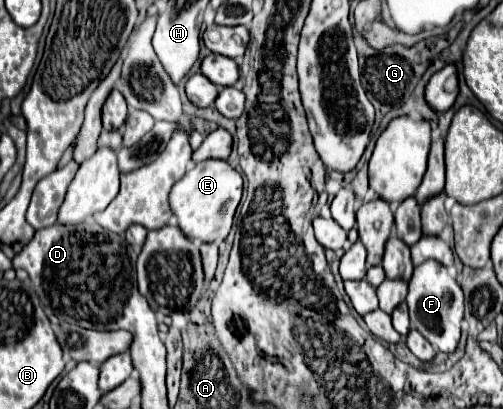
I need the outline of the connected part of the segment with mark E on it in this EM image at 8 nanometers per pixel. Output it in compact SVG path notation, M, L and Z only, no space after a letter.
M206 160L186 172L184 178L170 190L170 208L186 238L198 242L222 242L230 234L240 196L242 176L226 160Z

